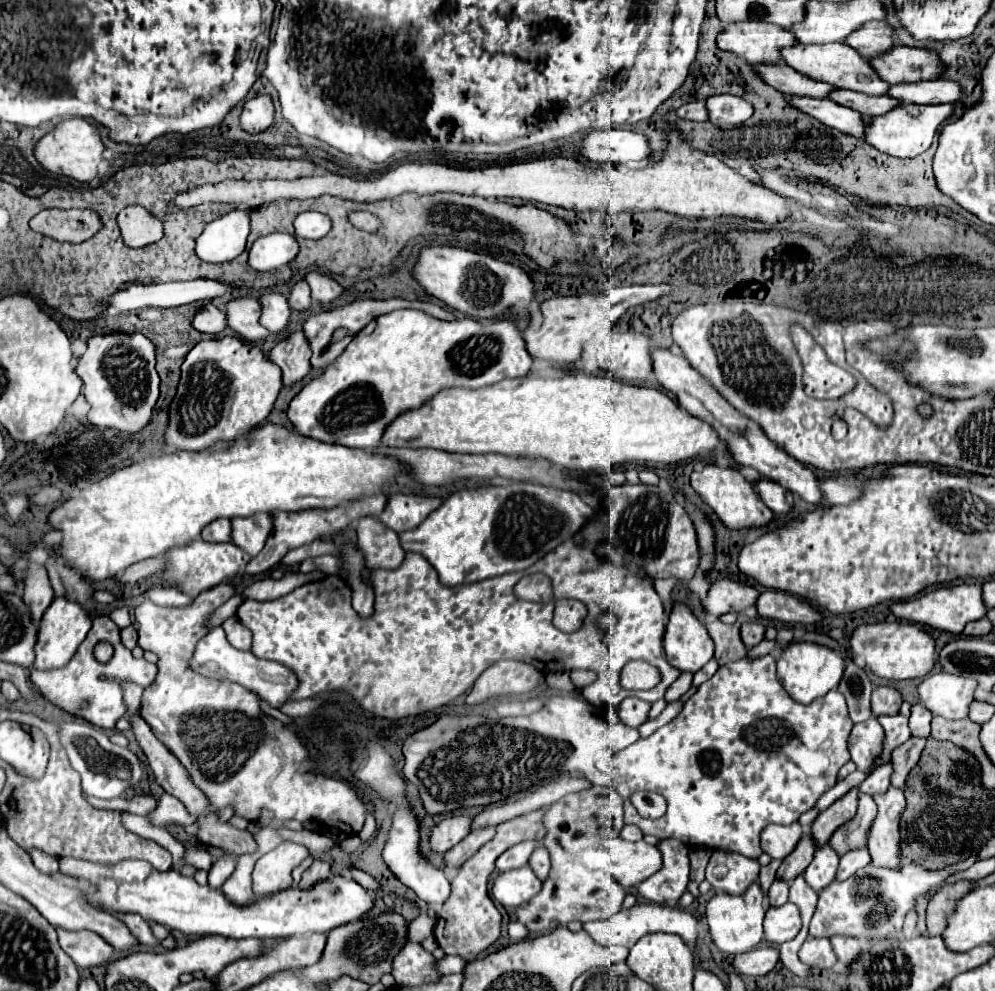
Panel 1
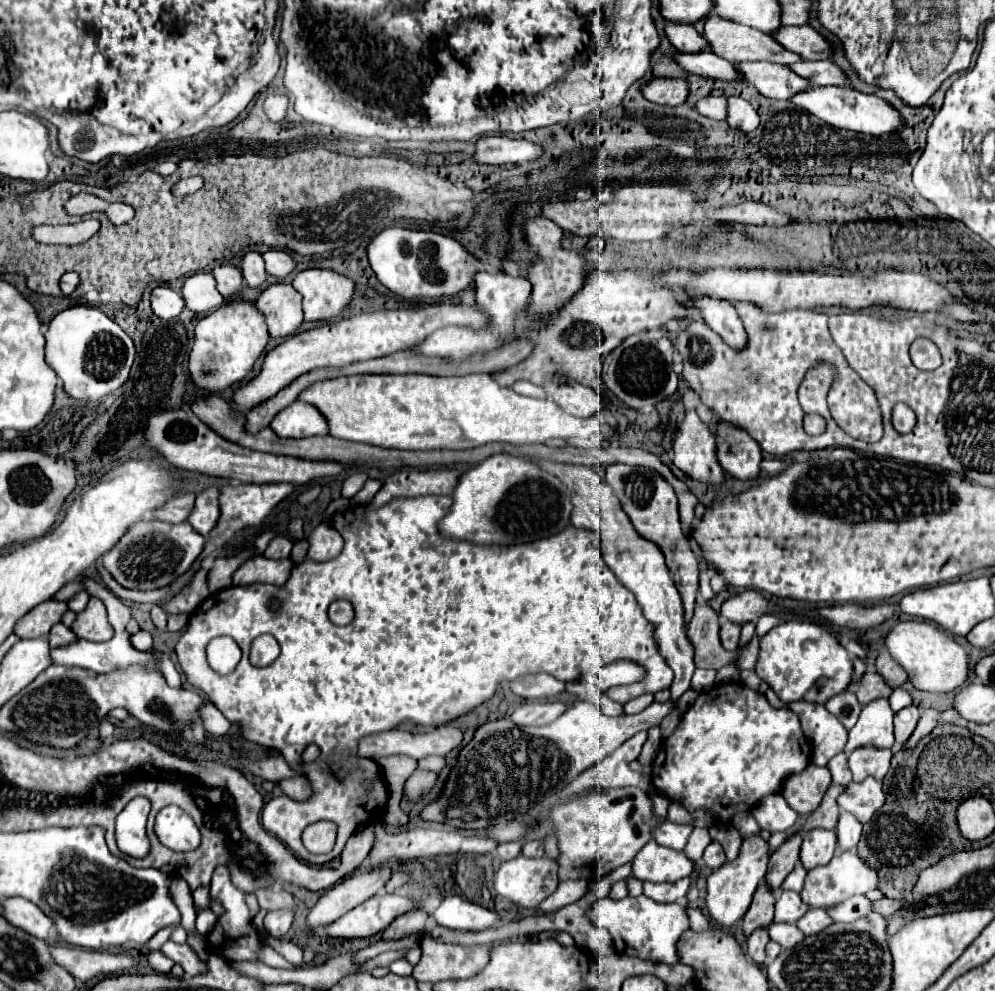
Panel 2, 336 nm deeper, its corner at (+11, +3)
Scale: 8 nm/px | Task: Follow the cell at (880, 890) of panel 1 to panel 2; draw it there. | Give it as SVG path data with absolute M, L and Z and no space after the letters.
M839 852L831 858L829 864L817 866L807 872L801 898L811 908L829 908L829 904L841 904L841 900L847 900L855 894L865 894L873 888L877 888L877 872L867 868L855 852Z

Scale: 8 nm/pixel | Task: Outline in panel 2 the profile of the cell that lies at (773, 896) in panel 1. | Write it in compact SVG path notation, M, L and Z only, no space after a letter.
M765 928L753 932L753 936L747 938L747 952L745 952L745 956L757 966L765 966L765 960L767 960L765 958L765 944L767 942L769 942L769 934L767 934Z

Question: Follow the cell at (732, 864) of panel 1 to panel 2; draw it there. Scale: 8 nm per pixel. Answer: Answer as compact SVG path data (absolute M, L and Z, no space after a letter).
M711 842L711 844L705 848L705 852L703 852L703 862L705 862L709 868L713 868L713 870L717 870L719 866L723 866L723 864L725 864L725 852L723 852L721 844Z

